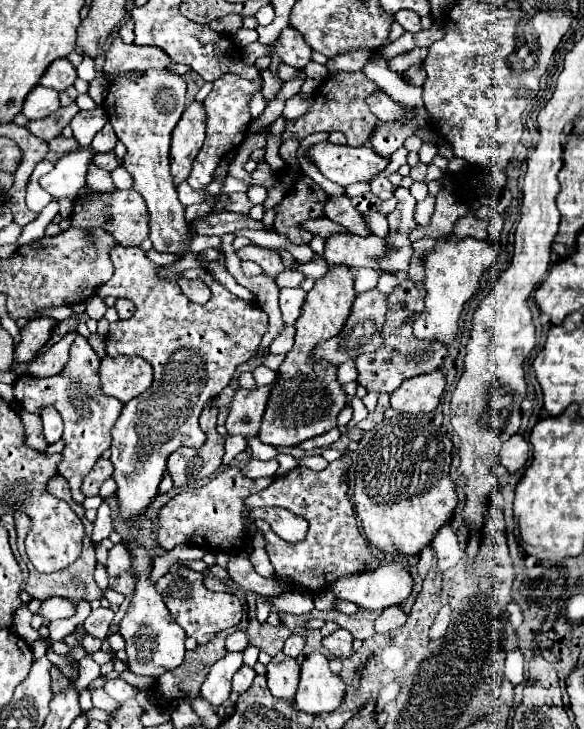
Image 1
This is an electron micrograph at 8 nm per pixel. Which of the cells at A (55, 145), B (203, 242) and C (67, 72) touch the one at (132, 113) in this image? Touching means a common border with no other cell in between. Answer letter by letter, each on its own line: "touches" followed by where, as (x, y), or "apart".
A: apart
B: touches (189, 243)
C: apart

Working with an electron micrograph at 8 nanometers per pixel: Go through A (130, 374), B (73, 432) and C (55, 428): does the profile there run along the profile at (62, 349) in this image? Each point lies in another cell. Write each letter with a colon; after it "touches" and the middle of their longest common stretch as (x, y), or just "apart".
A: apart
B: touches (62, 368)
C: apart

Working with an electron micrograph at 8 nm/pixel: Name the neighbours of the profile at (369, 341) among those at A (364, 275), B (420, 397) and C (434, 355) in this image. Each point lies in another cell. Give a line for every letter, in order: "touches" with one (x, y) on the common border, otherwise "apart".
A: touches (366, 290)
B: apart
C: touches (381, 331)

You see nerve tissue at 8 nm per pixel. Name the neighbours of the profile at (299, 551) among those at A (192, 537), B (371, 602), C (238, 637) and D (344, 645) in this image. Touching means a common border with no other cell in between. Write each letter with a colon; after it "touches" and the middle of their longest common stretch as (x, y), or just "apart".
A: touches (257, 491)
B: touches (353, 576)
C: apart
D: apart

